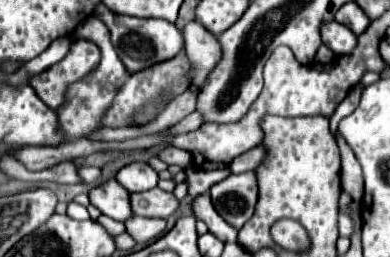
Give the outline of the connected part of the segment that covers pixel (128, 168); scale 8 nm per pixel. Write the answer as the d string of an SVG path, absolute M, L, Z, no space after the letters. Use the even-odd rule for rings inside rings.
M132 162L116 172L116 180L128 192L144 192L158 184L158 174L146 162Z

